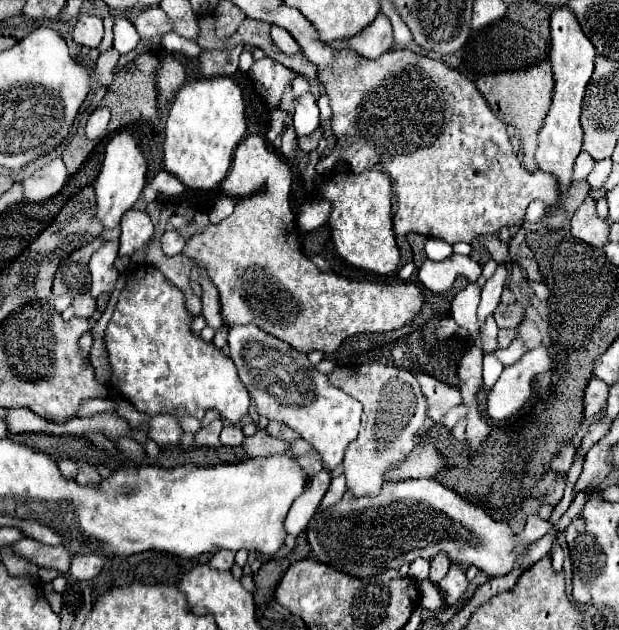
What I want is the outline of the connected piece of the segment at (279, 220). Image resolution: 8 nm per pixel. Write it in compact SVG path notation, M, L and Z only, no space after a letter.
M287 170L285 184L257 192L257 196L247 196L235 204L231 216L219 224L207 224L199 234L193 234L183 254L201 262L209 270L209 278L219 288L221 294L221 316L225 324L257 324L261 330L273 334L275 338L291 344L299 352L321 350L325 354L335 352L347 336L359 332L389 332L409 324L421 310L425 296L419 284L399 282L399 284L377 284L367 280L349 280L339 274L321 272L299 246L299 232L295 214L291 210L291 182L293 170Z

